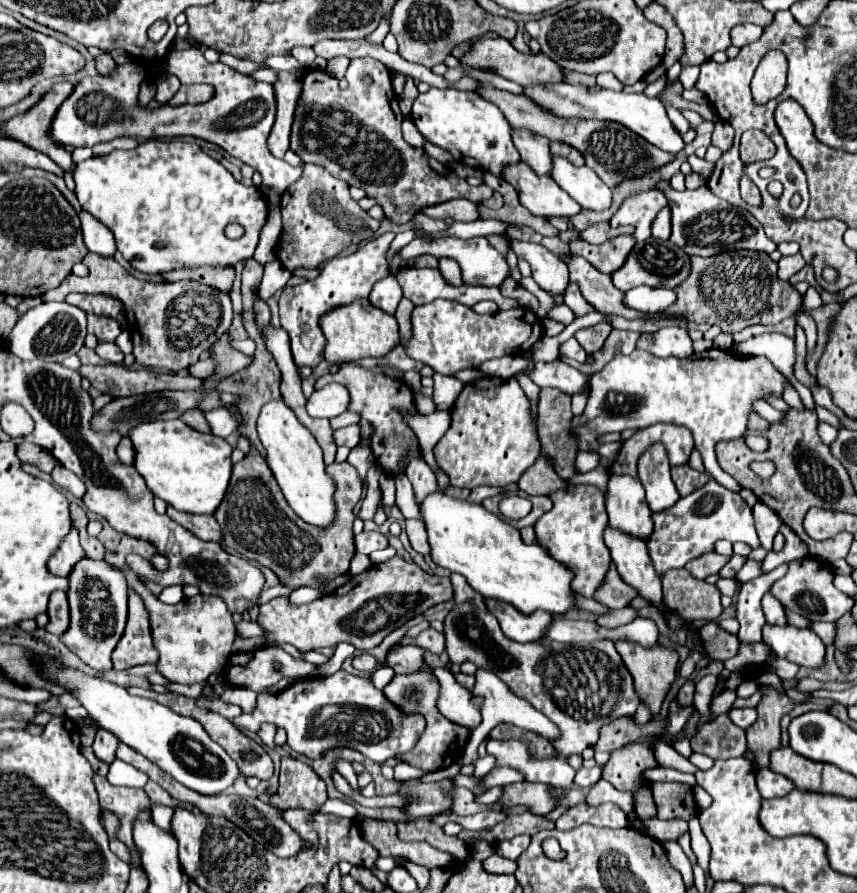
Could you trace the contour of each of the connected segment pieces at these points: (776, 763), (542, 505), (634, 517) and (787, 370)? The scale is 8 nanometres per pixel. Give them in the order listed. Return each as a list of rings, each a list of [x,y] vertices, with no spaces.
[[[777,748],[771,752],[769,768],[789,778],[801,790],[815,790],[815,770],[821,770],[821,762],[809,760],[791,748]]]
[[[518,490],[518,495],[528,498],[531,502],[533,502],[533,510],[531,510],[531,514],[529,516],[525,516],[525,518],[521,518],[521,520],[509,520],[515,528],[525,528],[525,526],[535,526],[535,522],[545,514],[545,512],[549,512],[549,508],[553,506],[551,504],[551,500],[547,498],[547,496],[528,496],[525,492]]]
[[[611,474],[605,492],[605,508],[609,514],[609,526],[627,534],[647,540],[653,532],[651,510],[645,500],[641,480],[635,476]]]
[[[761,334],[761,336],[745,340],[737,346],[747,354],[751,352],[751,354],[763,354],[765,358],[769,356],[769,362],[773,366],[777,366],[777,370],[781,370],[787,376],[804,405],[811,410],[814,409],[815,403],[811,391],[803,386],[793,374],[793,368],[795,368],[795,342],[793,342],[793,338],[787,338],[783,334]]]

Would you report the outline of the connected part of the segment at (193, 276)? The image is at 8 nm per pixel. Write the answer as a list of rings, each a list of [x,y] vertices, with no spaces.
[[[193,266],[193,268],[179,268],[171,272],[163,272],[163,278],[169,282],[171,280],[197,280],[213,288],[229,290],[235,278],[235,272],[233,268],[221,268],[221,266]]]

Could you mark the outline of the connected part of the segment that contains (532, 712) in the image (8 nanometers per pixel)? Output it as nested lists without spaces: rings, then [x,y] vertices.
[[[477,670],[475,678],[477,678],[477,682],[475,682],[475,688],[473,688],[473,696],[481,698],[481,716],[483,716],[483,722],[481,722],[479,728],[475,728],[475,730],[469,734],[469,740],[467,740],[465,750],[463,750],[463,756],[457,760],[459,766],[473,764],[473,762],[479,758],[479,756],[477,756],[477,748],[479,748],[479,744],[481,744],[483,738],[491,732],[491,728],[495,728],[497,724],[505,724],[505,722],[507,722],[507,724],[513,724],[513,726],[517,726],[517,728],[521,728],[521,730],[535,732],[535,734],[543,736],[543,738],[549,740],[549,742],[555,742],[555,740],[561,736],[557,724],[553,724],[547,716],[541,716],[541,712],[535,710],[525,698],[513,694],[513,692],[509,690],[509,686],[507,686],[505,682],[501,682],[493,672]]]

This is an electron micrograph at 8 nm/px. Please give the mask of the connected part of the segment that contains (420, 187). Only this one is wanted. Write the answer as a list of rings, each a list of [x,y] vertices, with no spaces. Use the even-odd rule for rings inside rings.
[[[355,58],[351,60],[349,72],[347,72],[347,84],[339,86],[337,78],[331,78],[325,72],[307,72],[303,78],[303,94],[295,112],[295,122],[291,130],[291,150],[295,150],[303,162],[315,162],[327,168],[333,176],[345,180],[349,186],[359,186],[367,192],[367,196],[375,198],[377,204],[383,208],[385,218],[395,224],[407,224],[413,220],[415,214],[419,214],[427,206],[435,206],[447,200],[455,198],[467,198],[477,204],[491,198],[493,190],[485,184],[481,186],[469,186],[463,178],[449,178],[451,168],[439,164],[433,160],[427,152],[421,148],[409,146],[401,136],[401,110],[397,96],[389,84],[391,76],[385,64],[373,58]],[[371,76],[371,82],[367,84],[363,78]]]

